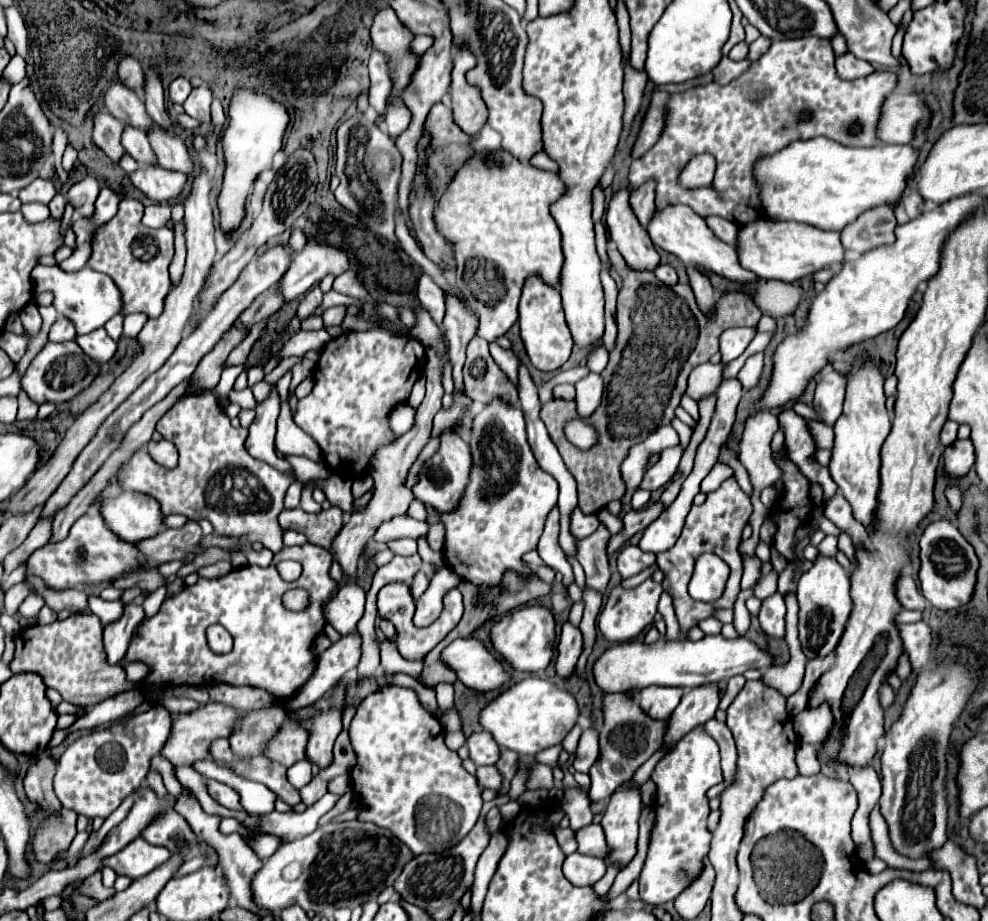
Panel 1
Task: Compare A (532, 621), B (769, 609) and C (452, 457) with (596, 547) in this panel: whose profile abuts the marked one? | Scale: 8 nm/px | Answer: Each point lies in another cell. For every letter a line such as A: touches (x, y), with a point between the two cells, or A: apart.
A: apart
B: apart
C: apart

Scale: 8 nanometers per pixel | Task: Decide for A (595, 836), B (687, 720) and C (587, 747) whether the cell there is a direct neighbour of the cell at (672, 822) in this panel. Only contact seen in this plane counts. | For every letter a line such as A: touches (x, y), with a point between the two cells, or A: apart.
A: apart
B: touches (684, 736)
C: apart

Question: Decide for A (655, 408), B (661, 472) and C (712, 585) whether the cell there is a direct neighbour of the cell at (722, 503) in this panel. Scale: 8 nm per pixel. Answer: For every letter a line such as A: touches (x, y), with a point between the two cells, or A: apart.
A: apart
B: apart
C: touches (693, 573)

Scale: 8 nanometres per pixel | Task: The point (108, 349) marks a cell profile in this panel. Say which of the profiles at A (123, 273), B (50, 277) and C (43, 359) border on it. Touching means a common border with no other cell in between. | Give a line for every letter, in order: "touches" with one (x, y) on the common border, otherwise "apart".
A: apart
B: touches (91, 331)
C: touches (83, 350)

